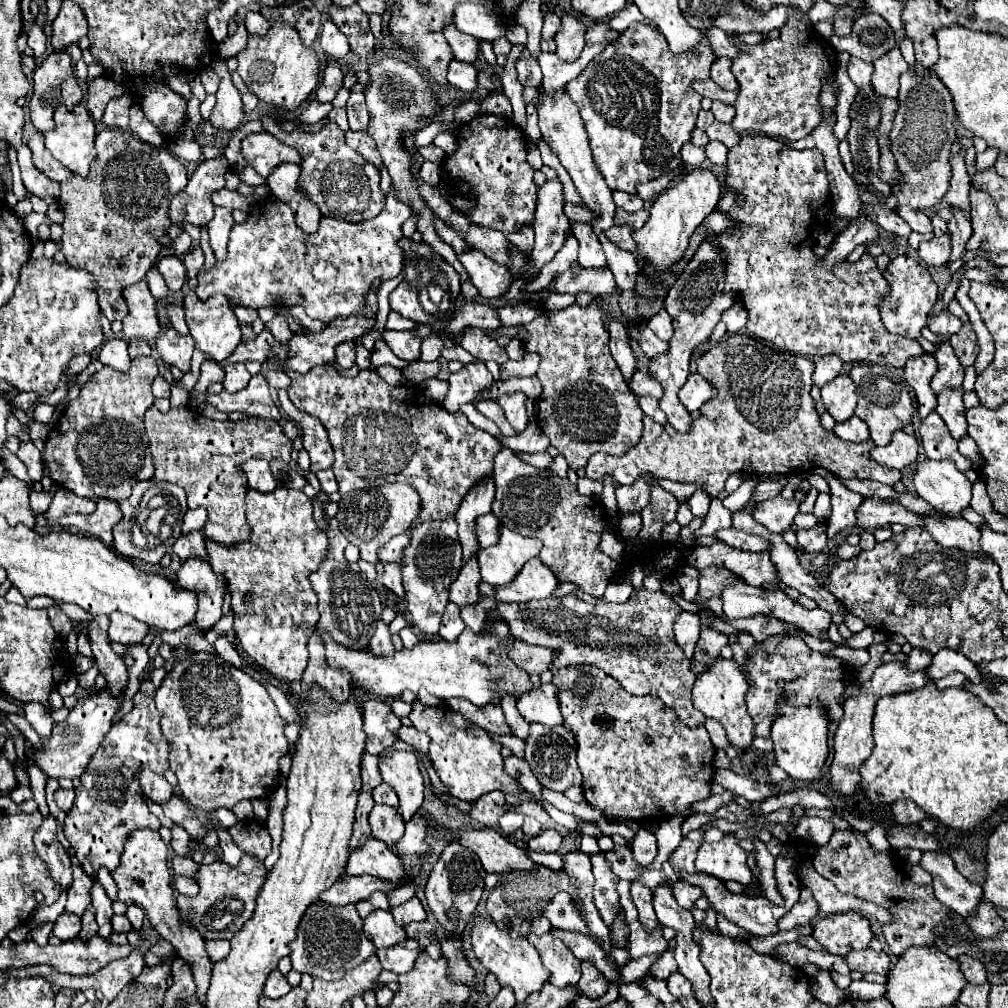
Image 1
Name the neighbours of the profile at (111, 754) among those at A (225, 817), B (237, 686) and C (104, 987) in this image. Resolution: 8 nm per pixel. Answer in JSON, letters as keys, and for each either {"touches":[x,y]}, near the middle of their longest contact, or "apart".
{"A":"apart","B":{"touches":[161,731]},"C":"apart"}

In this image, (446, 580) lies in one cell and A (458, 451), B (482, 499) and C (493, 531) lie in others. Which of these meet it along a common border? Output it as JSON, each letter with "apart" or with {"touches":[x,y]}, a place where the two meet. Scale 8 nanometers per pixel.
{"A":{"touches":[414,528]},"B":{"touches":[457,538]},"C":"apart"}

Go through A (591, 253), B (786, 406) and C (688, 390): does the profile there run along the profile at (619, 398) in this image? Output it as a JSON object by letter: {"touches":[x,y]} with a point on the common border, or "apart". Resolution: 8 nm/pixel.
{"A":"apart","B":{"touches":[624,452]},"C":"apart"}

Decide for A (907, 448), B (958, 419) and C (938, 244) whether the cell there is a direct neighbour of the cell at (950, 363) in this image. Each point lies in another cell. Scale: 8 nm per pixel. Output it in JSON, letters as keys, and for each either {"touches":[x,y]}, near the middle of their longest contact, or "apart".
{"A":"apart","B":{"touches":[949,388]},"C":"apart"}

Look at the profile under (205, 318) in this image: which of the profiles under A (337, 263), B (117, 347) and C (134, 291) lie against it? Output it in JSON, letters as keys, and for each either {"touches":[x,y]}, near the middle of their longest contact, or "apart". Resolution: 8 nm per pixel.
{"A":{"touches":[215,295]},"B":"apart","C":"apart"}

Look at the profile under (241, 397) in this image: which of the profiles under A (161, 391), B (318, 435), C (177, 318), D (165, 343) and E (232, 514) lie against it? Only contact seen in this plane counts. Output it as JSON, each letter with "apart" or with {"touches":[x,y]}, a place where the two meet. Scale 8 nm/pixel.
{"A":"apart","B":{"touches":[276,402]},"C":"apart","D":"apart","E":{"touches":[265,417]}}

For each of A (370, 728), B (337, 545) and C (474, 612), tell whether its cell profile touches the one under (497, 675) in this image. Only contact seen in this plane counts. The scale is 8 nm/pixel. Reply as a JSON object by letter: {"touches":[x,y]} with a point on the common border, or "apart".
{"A":{"touches":[383,699]},"B":{"touches":[340,642]},"C":{"touches":[473,630]}}

